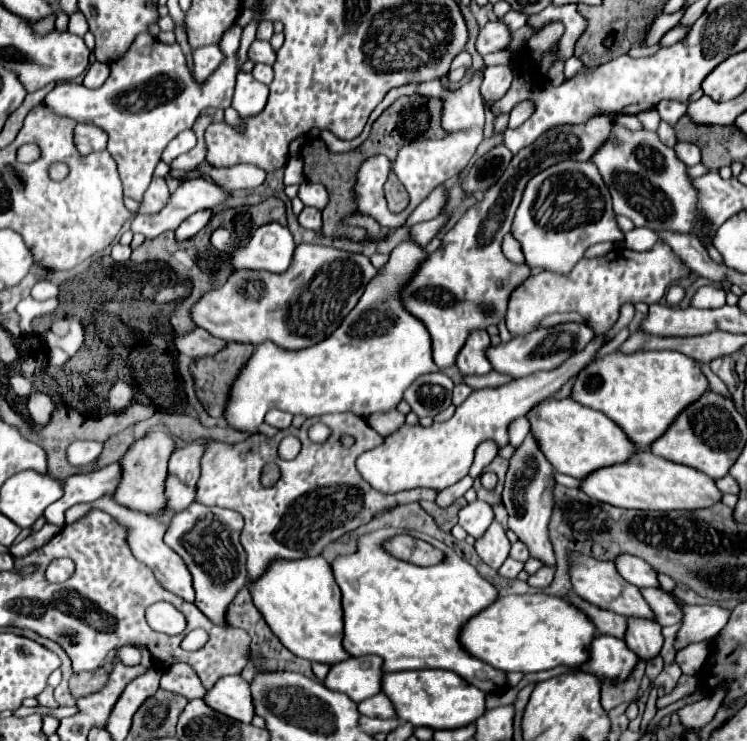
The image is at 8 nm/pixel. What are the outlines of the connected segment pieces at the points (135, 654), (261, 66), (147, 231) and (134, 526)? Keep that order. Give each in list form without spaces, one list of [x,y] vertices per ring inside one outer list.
[[[123,647],[123,649],[119,649],[117,657],[119,657],[125,665],[139,665],[139,661],[141,661],[141,653],[139,653],[135,647]]]
[[[257,63],[255,69],[253,69],[253,77],[265,85],[271,83],[273,79],[273,67],[271,65],[265,65],[265,63]]]
[[[191,177],[191,179],[185,179],[181,181],[181,185],[171,193],[167,205],[159,211],[159,213],[153,213],[153,215],[139,215],[131,221],[131,231],[133,233],[143,233],[147,239],[155,239],[159,237],[161,233],[165,231],[175,231],[179,227],[179,223],[183,219],[187,219],[189,215],[193,215],[195,211],[201,211],[201,209],[215,209],[219,203],[223,203],[225,199],[229,197],[229,191],[225,191],[219,183],[209,183],[205,177]]]
[[[103,495],[103,497],[99,497],[99,499],[93,501],[93,503],[81,503],[81,505],[69,507],[69,509],[65,511],[65,521],[67,521],[67,523],[75,523],[75,521],[79,521],[83,515],[87,515],[91,509],[101,509],[101,511],[109,513],[119,525],[123,525],[123,527],[127,529],[127,545],[129,545],[133,557],[135,557],[137,561],[145,563],[145,565],[155,573],[155,577],[157,577],[157,581],[161,583],[163,589],[167,589],[167,591],[171,591],[171,593],[183,597],[185,601],[193,601],[193,599],[195,599],[195,591],[193,591],[193,587],[191,587],[191,573],[187,571],[187,565],[183,563],[183,559],[181,559],[171,547],[165,545],[163,535],[165,535],[165,531],[167,531],[167,525],[161,523],[161,521],[157,519],[157,515],[143,513],[143,511],[133,511],[133,509],[129,509],[129,507],[119,505],[111,495]]]

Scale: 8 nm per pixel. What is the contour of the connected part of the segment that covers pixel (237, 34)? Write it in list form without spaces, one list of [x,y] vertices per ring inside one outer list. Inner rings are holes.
[[[233,25],[231,29],[227,29],[223,33],[223,37],[219,41],[219,49],[223,51],[225,59],[205,79],[205,83],[199,83],[191,75],[179,43],[165,45],[165,43],[157,41],[153,35],[149,35],[149,33],[139,33],[135,37],[135,41],[131,43],[131,47],[125,51],[125,55],[121,55],[119,59],[113,59],[113,61],[108,63],[110,75],[103,87],[99,87],[99,89],[87,89],[87,87],[77,85],[77,83],[59,83],[45,97],[43,103],[47,103],[47,107],[51,107],[55,113],[59,113],[63,117],[71,117],[77,123],[93,123],[93,125],[97,125],[97,127],[101,127],[101,129],[107,131],[107,135],[109,135],[107,151],[111,153],[111,157],[119,165],[119,177],[123,181],[123,193],[125,193],[125,197],[131,197],[137,203],[141,203],[143,193],[147,191],[147,187],[151,183],[153,169],[161,161],[161,153],[169,145],[169,141],[173,137],[177,137],[181,131],[191,129],[191,123],[195,123],[197,115],[205,107],[227,109],[231,105],[233,87],[235,87],[235,75],[239,71],[237,69],[239,41],[241,41],[241,27],[239,25]]]

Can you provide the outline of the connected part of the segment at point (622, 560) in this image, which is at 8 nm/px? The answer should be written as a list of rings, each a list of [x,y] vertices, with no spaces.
[[[619,555],[615,559],[615,567],[619,575],[635,587],[659,587],[655,569],[635,555]]]

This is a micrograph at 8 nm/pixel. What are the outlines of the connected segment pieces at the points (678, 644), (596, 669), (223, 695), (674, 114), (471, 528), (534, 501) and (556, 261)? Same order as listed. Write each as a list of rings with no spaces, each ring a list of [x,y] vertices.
[[[681,601],[677,605],[683,613],[683,621],[681,621],[681,627],[675,637],[675,651],[681,651],[683,647],[687,647],[691,643],[713,639],[727,625],[727,619],[731,613],[731,611],[715,607],[715,605],[693,607],[693,605],[685,605]]]
[[[595,633],[589,647],[589,659],[581,665],[581,669],[597,675],[601,681],[615,683],[627,679],[635,665],[637,655],[623,643],[623,639]]]
[[[241,675],[221,677],[205,695],[203,701],[217,713],[223,713],[235,721],[251,723],[253,703],[249,683]]]
[[[661,101],[657,107],[655,107],[661,115],[663,121],[675,125],[687,111],[687,103],[679,103],[679,101]]]
[[[473,501],[459,511],[459,525],[475,539],[487,531],[487,527],[493,523],[493,519],[495,519],[495,515],[493,515],[491,505],[483,503],[483,501]]]
[[[527,435],[523,445],[515,451],[515,455],[509,461],[507,469],[507,481],[503,487],[503,505],[509,513],[509,529],[519,537],[521,543],[527,545],[531,557],[539,559],[543,565],[555,565],[555,553],[553,547],[547,539],[547,525],[551,519],[551,487],[555,485],[553,481],[553,467],[547,463],[545,455],[539,451],[535,439]]]
[[[563,161],[537,173],[523,191],[511,235],[521,243],[529,267],[541,267],[559,275],[571,273],[591,245],[601,241],[623,241],[623,231],[611,207],[611,195],[599,171],[595,171],[595,165],[589,161]]]

